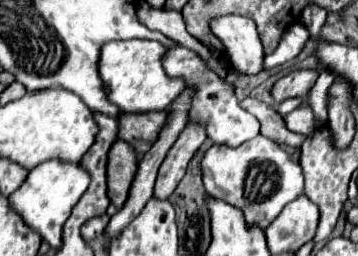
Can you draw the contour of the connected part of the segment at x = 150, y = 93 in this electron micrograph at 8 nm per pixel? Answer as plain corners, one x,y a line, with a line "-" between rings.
114,41
106,43
100,53
100,77
104,79
104,87
108,99
116,103
126,113
148,113
148,111
162,111
168,109
170,103
184,91
186,83
180,77
168,77
162,65
162,57
166,55
166,47
158,41

